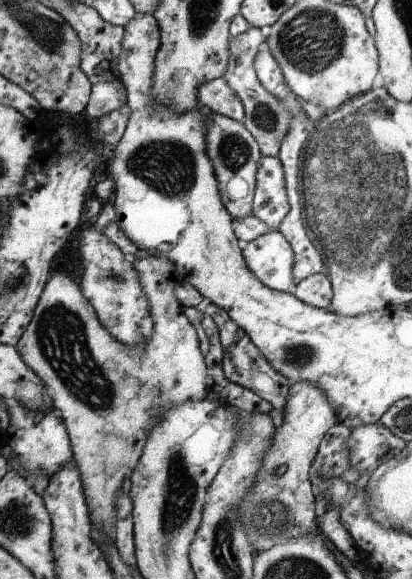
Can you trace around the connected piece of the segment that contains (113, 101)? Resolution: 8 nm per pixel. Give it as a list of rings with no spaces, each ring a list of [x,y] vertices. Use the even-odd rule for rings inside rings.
[[[100,82],[92,85],[86,113],[92,119],[98,119],[102,114],[115,110],[127,99],[124,85],[120,88],[108,82]]]

